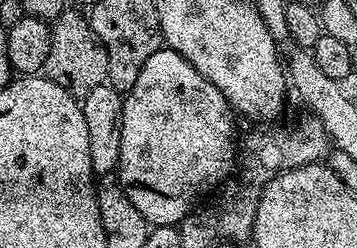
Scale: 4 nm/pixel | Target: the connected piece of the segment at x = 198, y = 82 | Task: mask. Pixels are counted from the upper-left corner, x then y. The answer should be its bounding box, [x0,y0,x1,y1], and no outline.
[118,49,226,227]

